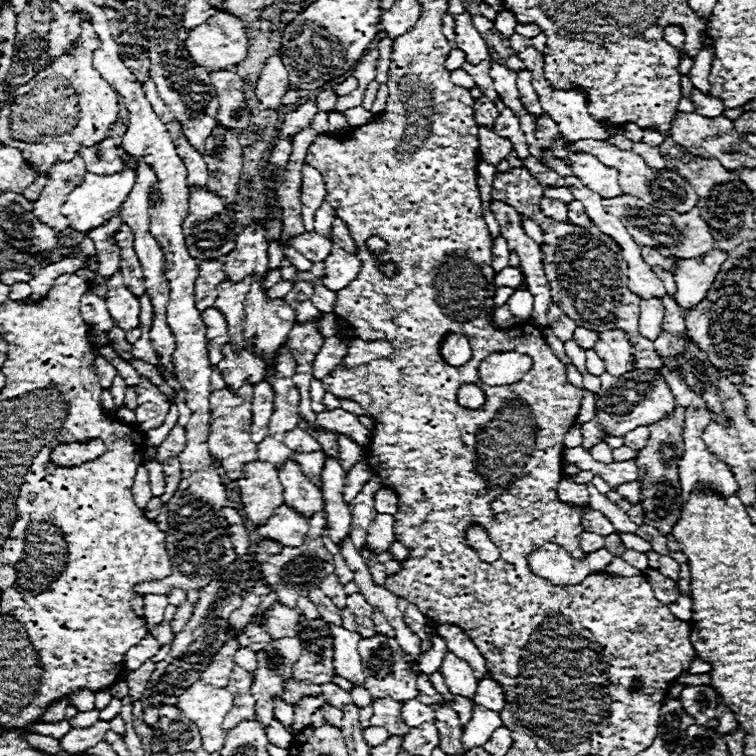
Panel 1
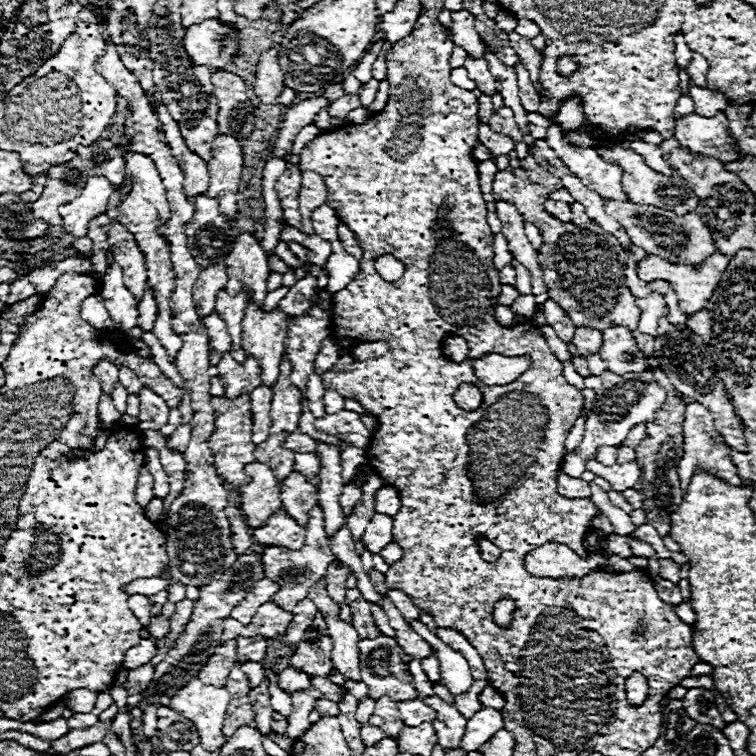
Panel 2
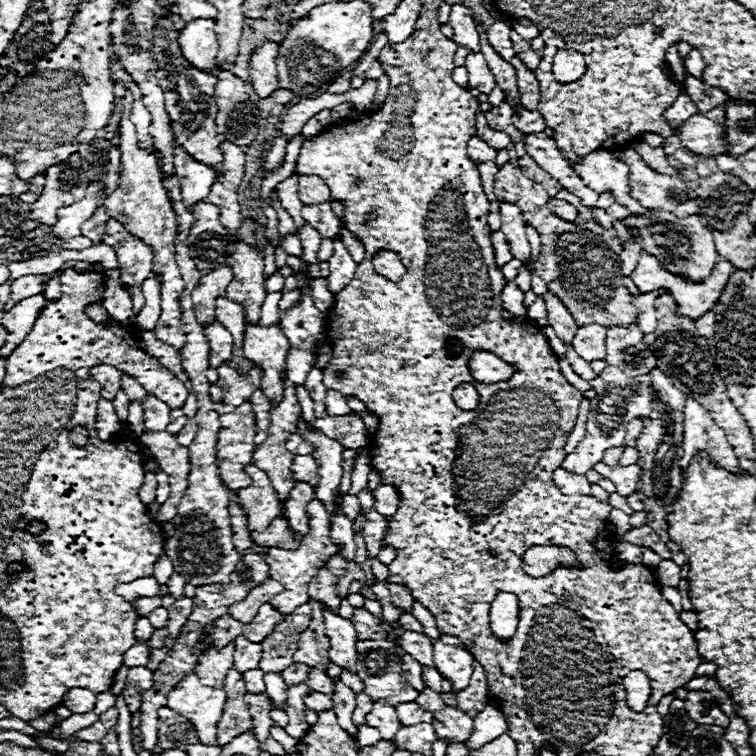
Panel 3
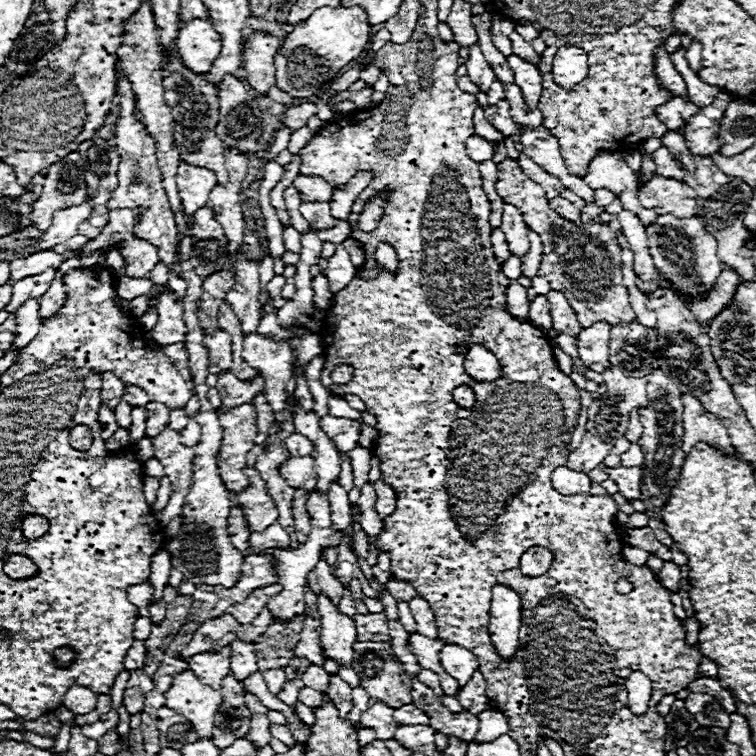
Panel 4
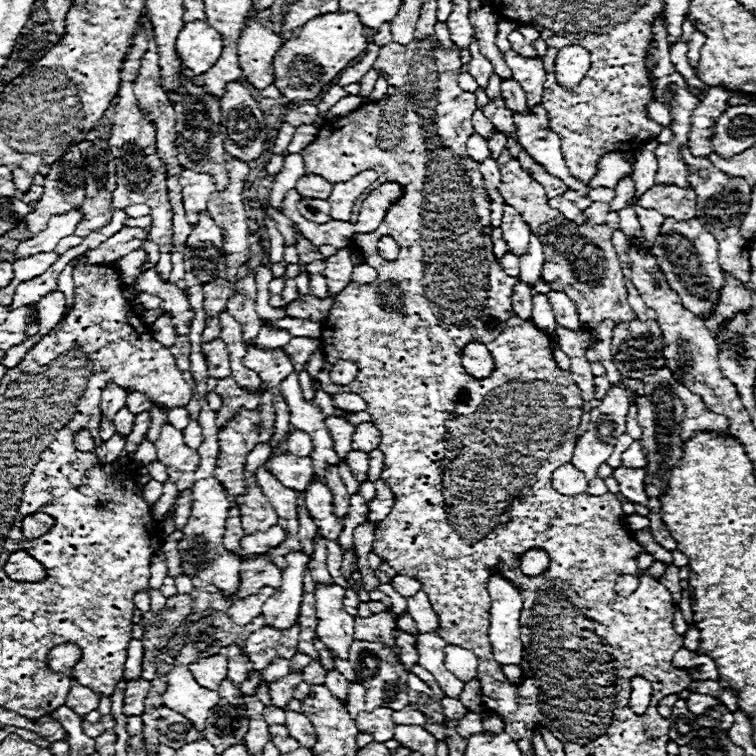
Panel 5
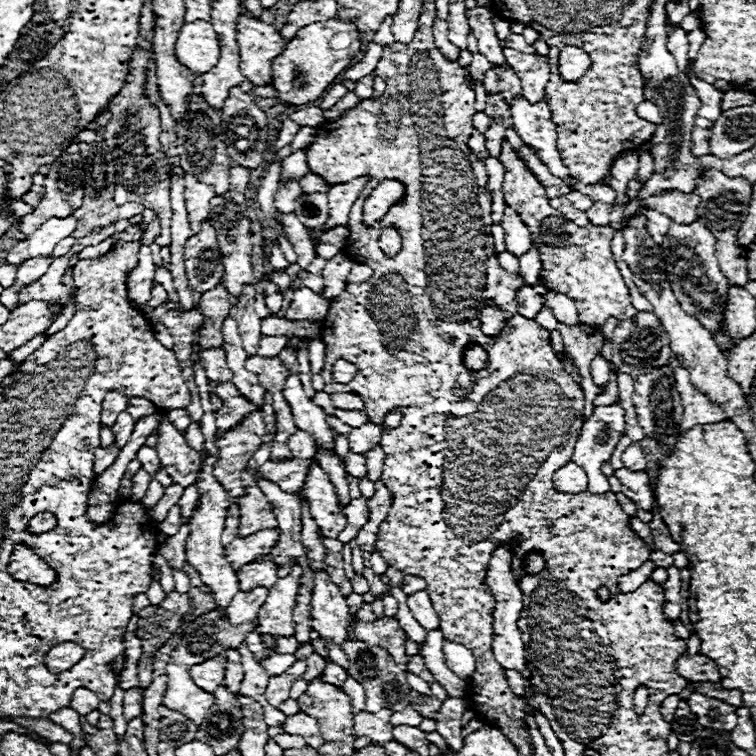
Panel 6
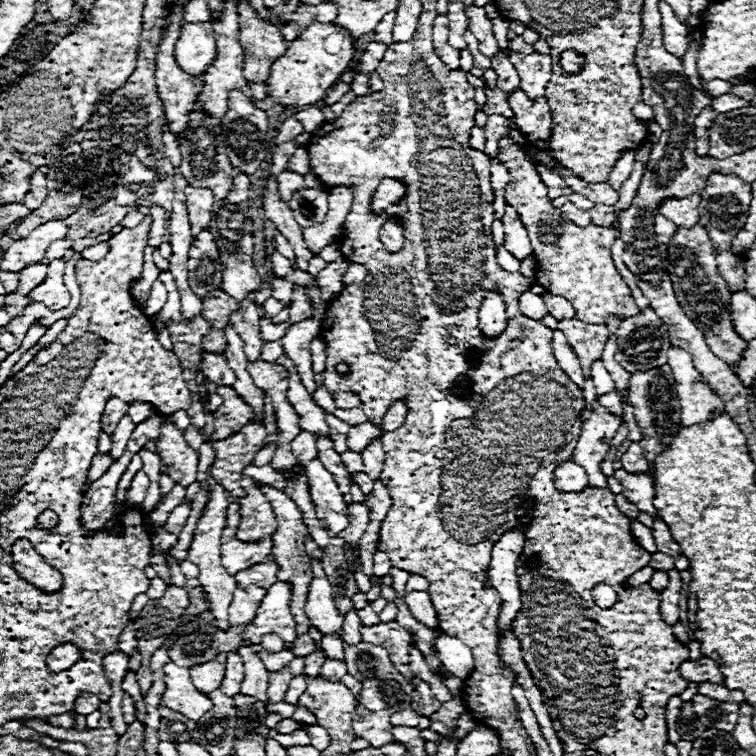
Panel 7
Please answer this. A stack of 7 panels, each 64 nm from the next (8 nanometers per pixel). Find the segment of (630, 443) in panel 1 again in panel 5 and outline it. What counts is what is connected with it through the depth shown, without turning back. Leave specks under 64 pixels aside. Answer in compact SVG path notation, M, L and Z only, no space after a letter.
M636 406L630 408L630 412L628 412L628 416L626 416L626 422L628 422L626 434L628 434L630 438L634 438L634 440L640 440L642 428L640 428L640 424L638 424L638 420L636 420Z

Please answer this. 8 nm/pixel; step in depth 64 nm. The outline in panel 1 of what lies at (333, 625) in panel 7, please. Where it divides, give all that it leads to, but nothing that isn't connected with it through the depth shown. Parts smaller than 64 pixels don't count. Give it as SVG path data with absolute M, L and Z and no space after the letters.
M330 626L332 638L334 638L334 668L336 674L352 682L354 686L364 686L364 670L362 660L358 654L358 642L362 640L360 634L348 632L340 626Z

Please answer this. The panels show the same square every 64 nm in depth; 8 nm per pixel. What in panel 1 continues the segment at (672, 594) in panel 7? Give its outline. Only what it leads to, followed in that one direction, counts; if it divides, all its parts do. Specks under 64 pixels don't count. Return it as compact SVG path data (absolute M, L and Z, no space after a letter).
M660 556L660 568L658 568L664 576L668 576L670 580L678 580L678 572L680 572L680 564L676 564L676 560L672 560L670 556Z

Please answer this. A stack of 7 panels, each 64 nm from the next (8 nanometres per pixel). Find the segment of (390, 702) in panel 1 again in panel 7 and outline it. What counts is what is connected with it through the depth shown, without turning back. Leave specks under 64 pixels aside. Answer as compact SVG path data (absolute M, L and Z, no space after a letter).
M358 706L354 712L354 734L358 738L364 738L370 742L370 746L384 746L394 740L392 736L392 724L390 724L392 710L380 710L380 712L370 712L364 706Z

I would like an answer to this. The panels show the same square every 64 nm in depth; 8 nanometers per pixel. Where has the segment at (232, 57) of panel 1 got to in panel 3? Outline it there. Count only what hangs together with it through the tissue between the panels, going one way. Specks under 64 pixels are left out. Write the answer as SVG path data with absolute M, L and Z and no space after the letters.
M194 20L180 30L180 48L182 56L194 66L204 70L216 68L218 40L214 32L214 20Z

